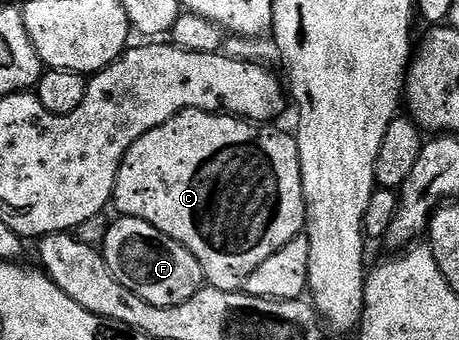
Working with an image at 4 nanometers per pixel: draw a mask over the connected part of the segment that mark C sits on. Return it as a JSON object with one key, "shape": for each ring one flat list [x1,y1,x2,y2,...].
{"shape":[[180,111,178,115,171,117,171,121,159,125,148,131,143,137,139,137,139,141,135,141,135,145,131,145,131,149,123,157,111,203,114,208,117,206,121,210,118,212,122,216,147,221,155,229,159,229,164,235,171,237,176,243,182,243,201,263,206,284,220,291,242,290,247,277,251,277,251,273,255,273,255,269,259,269,259,265,263,265,263,261,267,261,267,257,271,257,271,253,283,249,283,245,287,245,287,241,302,234,307,227,305,194,303,193,301,162,299,161,296,138,290,132,288,135,285,131,276,131,273,125,258,125,236,115,212,111]]}

